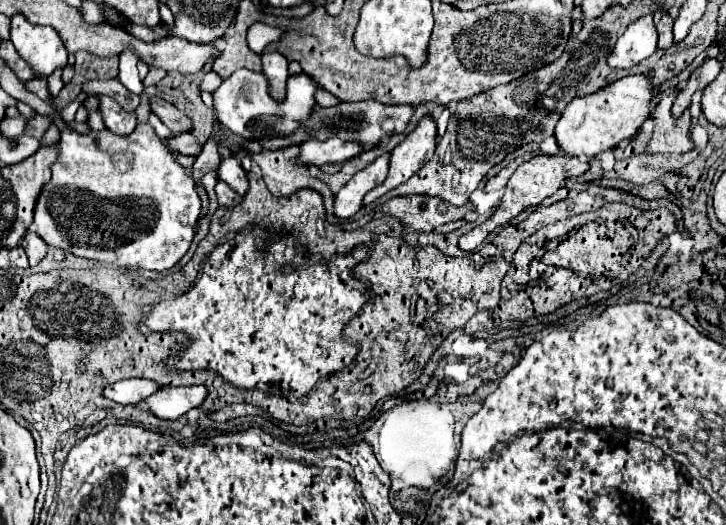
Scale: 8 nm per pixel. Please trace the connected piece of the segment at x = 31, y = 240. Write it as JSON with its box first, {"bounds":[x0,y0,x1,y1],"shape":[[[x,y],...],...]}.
{"bounds":[20,228,46,266],"shape":[[[34,228],[28,230],[28,234],[24,236],[24,242],[20,242],[20,244],[22,244],[22,248],[26,250],[26,254],[30,258],[30,266],[36,266],[46,254],[46,242],[34,232]]]}

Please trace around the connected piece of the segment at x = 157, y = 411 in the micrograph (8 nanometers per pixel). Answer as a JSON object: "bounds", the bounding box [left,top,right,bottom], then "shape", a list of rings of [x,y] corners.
{"bounds":[144,386,206,420],"shape":[[[162,386],[156,394],[148,396],[144,402],[150,412],[162,420],[176,420],[190,408],[202,404],[206,396],[206,386]]]}

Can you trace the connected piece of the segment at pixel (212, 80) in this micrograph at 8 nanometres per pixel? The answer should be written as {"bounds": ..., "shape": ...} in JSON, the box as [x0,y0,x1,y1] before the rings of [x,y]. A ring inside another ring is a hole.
{"bounds":[202,72,222,92],"shape":[[[208,72],[206,78],[202,80],[202,90],[204,92],[214,92],[222,84],[222,78],[216,72]]]}

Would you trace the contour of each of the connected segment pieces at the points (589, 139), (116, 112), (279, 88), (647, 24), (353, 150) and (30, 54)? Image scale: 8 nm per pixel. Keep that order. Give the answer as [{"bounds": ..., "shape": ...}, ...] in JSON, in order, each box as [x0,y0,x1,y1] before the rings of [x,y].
[{"bounds":[556,76,652,158],"shape":[[[626,76],[620,78],[584,98],[574,98],[562,112],[556,124],[558,148],[568,156],[594,158],[596,154],[616,148],[620,140],[632,138],[642,122],[652,114],[652,86],[646,76]]]},{"bounds":[100,96,136,134],"shape":[[[100,96],[100,112],[104,118],[104,124],[114,134],[130,134],[136,128],[136,116],[134,112],[122,110],[112,98]]]},{"bounds":[262,52,288,100],"shape":[[[266,52],[262,54],[262,64],[264,64],[264,74],[274,88],[274,98],[282,100],[284,98],[284,88],[288,80],[288,60],[280,52]]]},{"bounds":[608,14,658,68],"shape":[[[646,14],[630,22],[624,34],[618,38],[608,64],[612,68],[632,68],[644,58],[652,56],[658,48],[658,34],[654,28],[652,14]]]},{"bounds":[298,138,364,166],"shape":[[[328,138],[328,142],[304,142],[300,146],[298,160],[306,166],[322,166],[330,162],[346,162],[354,156],[358,156],[364,150],[360,142],[344,142],[340,138]]]},{"bounds":[10,14,68,78],"shape":[[[14,14],[10,22],[12,22],[10,40],[14,42],[18,54],[28,64],[32,64],[34,72],[40,78],[46,78],[56,68],[66,66],[68,54],[56,30],[52,30],[50,26],[32,26],[32,22],[24,18],[24,14]]]}]

